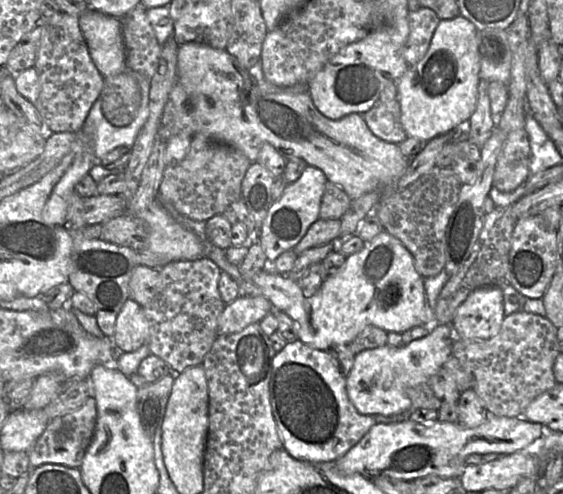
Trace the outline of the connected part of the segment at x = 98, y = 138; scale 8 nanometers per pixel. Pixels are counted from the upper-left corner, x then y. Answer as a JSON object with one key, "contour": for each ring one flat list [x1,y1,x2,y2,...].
{"contour":[[127,66,123,71,128,71,137,82,141,94,140,106,135,118,129,125,116,127,103,115,101,107,102,94,97,97,87,114,82,129,93,146,96,160,102,159,116,147,125,146,131,148,149,116,150,80,133,72]]}

